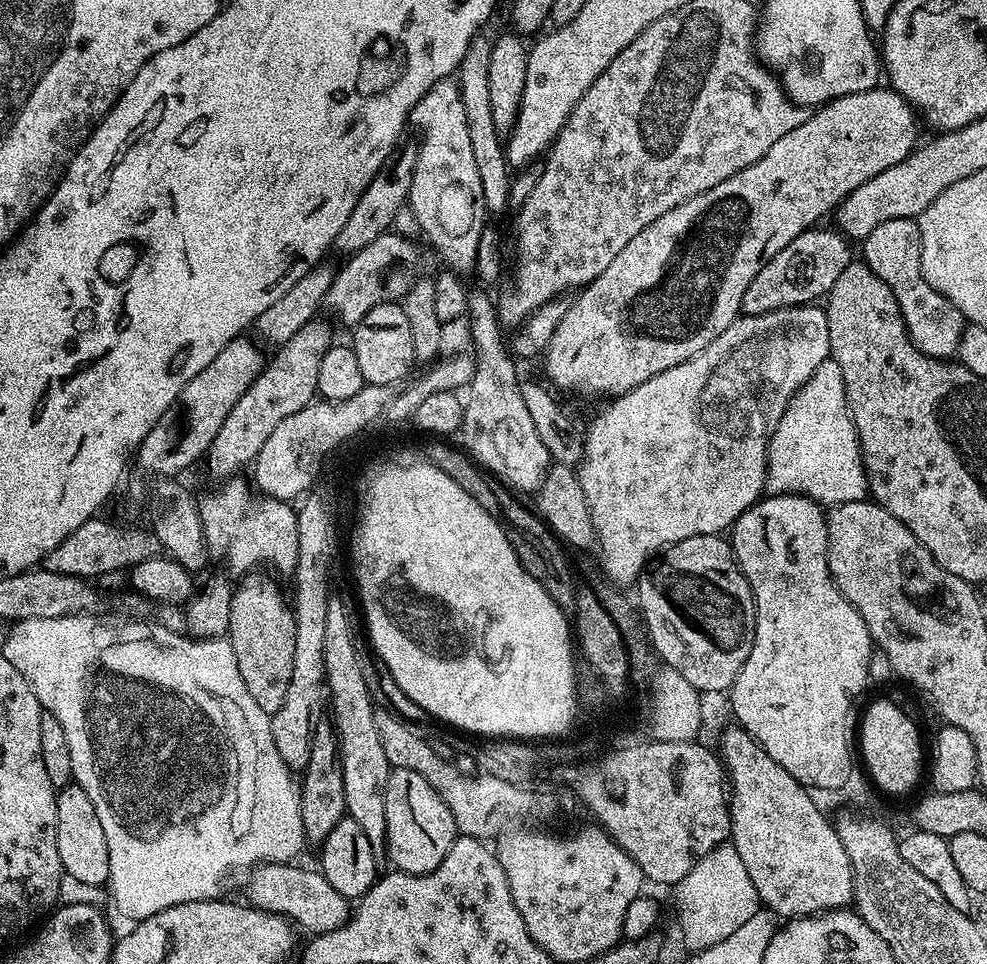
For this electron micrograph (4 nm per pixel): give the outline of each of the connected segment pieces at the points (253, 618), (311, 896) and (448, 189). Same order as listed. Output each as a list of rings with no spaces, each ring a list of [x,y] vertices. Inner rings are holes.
[[[256,570],[251,574],[245,575],[241,584],[235,585],[232,593],[232,601],[230,602],[230,626],[228,627],[228,634],[226,639],[232,643],[234,650],[234,658],[238,658],[238,671],[242,673],[242,682],[246,682],[246,690],[250,690],[250,694],[254,698],[254,702],[258,706],[262,706],[262,710],[266,710],[269,714],[276,714],[283,709],[286,702],[286,689],[290,686],[290,673],[294,671],[294,630],[296,629],[296,618],[293,609],[290,607],[289,601],[284,600],[284,592],[271,580],[268,576],[263,576],[263,571]]]
[[[291,863],[287,864],[258,864],[251,869],[248,880],[248,897],[247,903],[253,908],[260,908],[263,912],[278,912],[281,916],[287,918],[293,925],[302,927],[308,931],[308,934],[319,934],[321,932],[329,932],[338,926],[342,926],[350,915],[350,902],[342,894],[338,894],[338,890],[334,890],[334,886],[330,886],[330,882],[326,882],[323,872],[313,870],[307,872],[304,868],[292,868]]]
[[[449,78],[447,80],[439,80],[437,84],[435,84],[434,86],[430,86],[430,90],[426,90],[426,94],[414,106],[414,110],[412,111],[412,115],[410,117],[410,124],[411,124],[411,127],[414,126],[417,128],[418,131],[420,131],[421,141],[419,140],[419,144],[418,144],[418,151],[416,154],[416,165],[414,166],[414,178],[412,179],[412,185],[410,186],[410,194],[408,195],[408,204],[411,205],[415,217],[418,218],[418,226],[420,227],[420,231],[422,233],[423,239],[425,238],[428,239],[429,242],[432,243],[434,247],[436,247],[437,254],[440,255],[441,258],[444,259],[445,262],[448,263],[449,266],[452,267],[454,271],[456,271],[453,273],[464,274],[460,272],[466,271],[467,268],[469,268],[469,270],[472,270],[472,269],[475,269],[476,267],[476,255],[478,254],[478,238],[482,238],[482,230],[484,229],[484,225],[486,223],[486,209],[485,209],[484,200],[483,200],[482,183],[481,183],[480,177],[478,176],[477,163],[474,162],[473,147],[470,146],[470,135],[466,124],[466,113],[463,110],[462,98],[460,97],[460,88],[457,84],[457,81],[455,79]]]

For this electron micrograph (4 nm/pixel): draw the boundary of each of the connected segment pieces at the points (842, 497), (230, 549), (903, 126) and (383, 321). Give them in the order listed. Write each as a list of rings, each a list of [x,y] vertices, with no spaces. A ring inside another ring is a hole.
[[[830,358],[824,360],[786,406],[774,434],[768,440],[768,469],[764,487],[772,494],[794,492],[806,495],[821,506],[858,502],[869,495],[864,457],[860,454],[858,434],[846,402],[846,386],[842,382],[838,362]]]
[[[229,478],[223,481],[221,492],[199,497],[209,557],[213,561],[225,560],[229,573],[248,574],[264,566],[260,564],[269,564],[280,572],[295,573],[298,562],[297,509],[283,500],[259,498],[254,495],[253,485],[240,479]]]
[[[877,86],[858,94],[846,94],[842,98],[831,100],[830,103],[817,107],[813,112],[816,113],[813,116],[811,113],[805,118],[802,126],[797,126],[796,129],[790,130],[790,134],[778,138],[778,142],[774,142],[774,146],[770,146],[770,150],[766,150],[766,154],[762,154],[762,158],[758,158],[758,162],[738,170],[738,174],[726,178],[726,182],[718,182],[718,186],[682,202],[682,206],[674,206],[674,210],[666,210],[666,214],[662,214],[662,218],[654,218],[654,222],[650,222],[650,226],[646,226],[646,230],[638,230],[638,234],[634,234],[634,238],[630,238],[630,242],[626,242],[624,249],[618,253],[618,258],[614,258],[614,262],[610,262],[610,266],[606,266],[606,270],[602,270],[602,274],[598,274],[598,278],[594,278],[594,282],[579,289],[577,296],[580,297],[569,303],[562,322],[558,322],[558,330],[554,330],[554,336],[550,338],[547,348],[542,353],[542,361],[544,360],[544,368],[548,371],[549,378],[562,391],[573,392],[576,396],[615,398],[624,392],[634,390],[634,386],[642,386],[642,382],[646,382],[646,378],[654,378],[654,374],[662,374],[662,370],[670,370],[670,366],[678,366],[678,362],[686,362],[686,358],[694,358],[694,354],[698,354],[698,350],[710,346],[710,342],[714,342],[714,338],[718,338],[718,334],[722,334],[722,330],[726,330],[726,326],[733,324],[741,315],[742,294],[746,294],[746,286],[750,286],[750,282],[754,282],[754,274],[758,274],[758,270],[763,266],[765,260],[774,258],[774,254],[778,254],[778,250],[782,250],[782,246],[790,246],[790,242],[794,242],[794,238],[798,238],[798,234],[819,225],[823,221],[820,219],[828,211],[829,215],[833,210],[839,208],[841,202],[851,192],[858,190],[858,186],[862,186],[862,182],[870,182],[870,178],[882,174],[882,170],[890,170],[890,166],[898,166],[898,162],[907,160],[913,148],[918,144],[918,139],[916,140],[917,113],[911,104],[906,103],[902,96],[893,92],[888,86]]]
[[[393,302],[374,306],[366,318],[362,318],[360,324],[355,325],[356,332],[350,339],[350,346],[354,350],[354,358],[358,358],[358,367],[362,370],[362,378],[365,384],[400,384],[403,376],[417,363],[414,354],[414,343],[411,342],[409,319],[403,312],[399,303]]]

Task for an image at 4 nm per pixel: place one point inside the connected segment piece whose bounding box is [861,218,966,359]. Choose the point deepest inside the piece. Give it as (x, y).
(893, 249)

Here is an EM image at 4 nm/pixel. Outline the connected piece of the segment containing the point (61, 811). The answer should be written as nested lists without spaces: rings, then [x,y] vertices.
[[[73,782],[57,791],[54,830],[64,875],[97,886],[107,885],[110,850],[106,850],[106,833],[102,831],[102,821],[98,819],[98,810],[94,810],[94,802],[90,802],[90,794],[86,794],[80,784]]]

